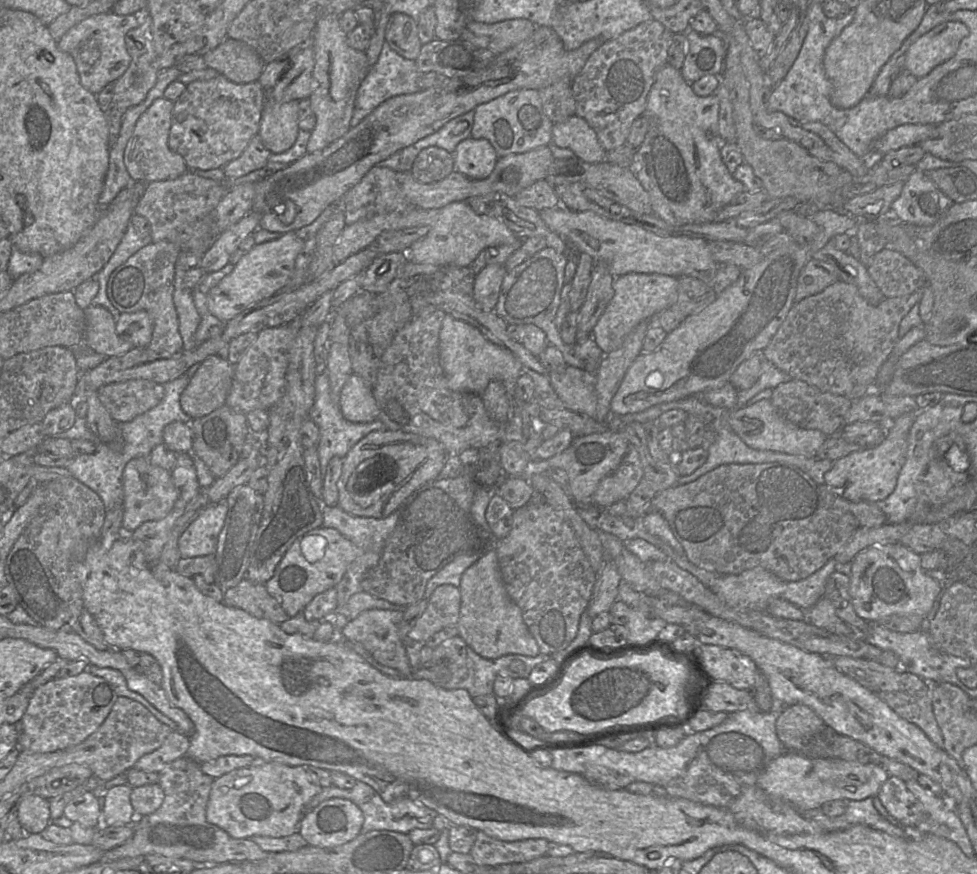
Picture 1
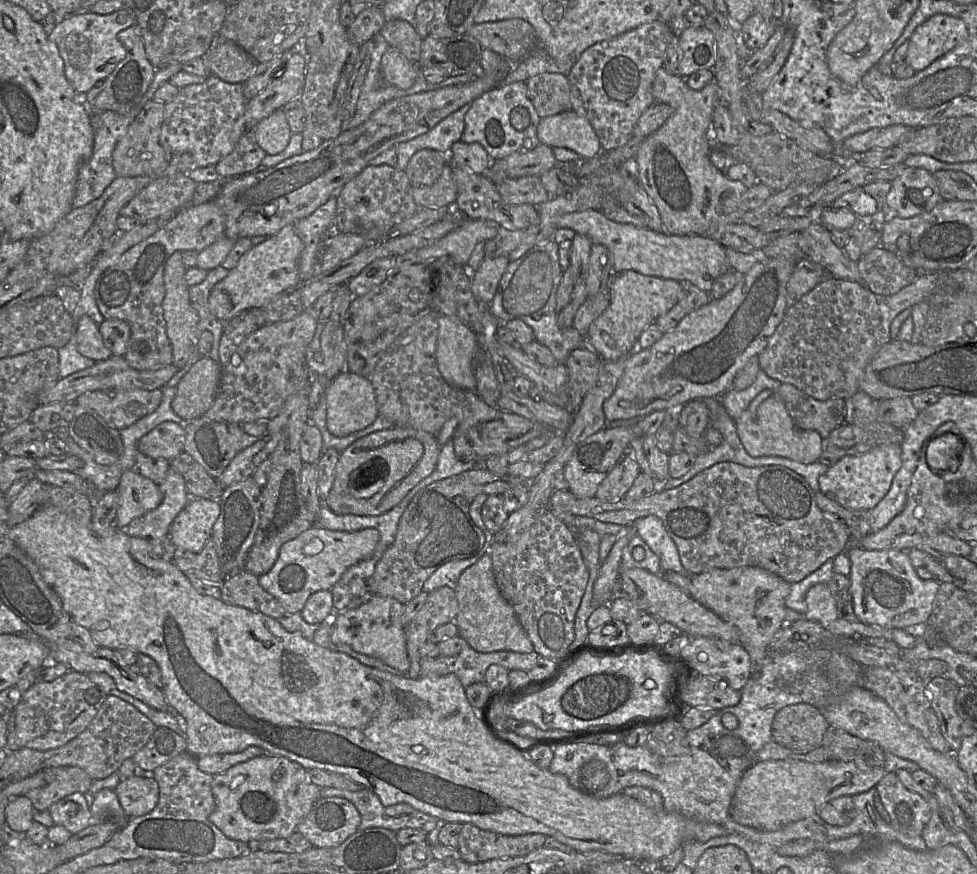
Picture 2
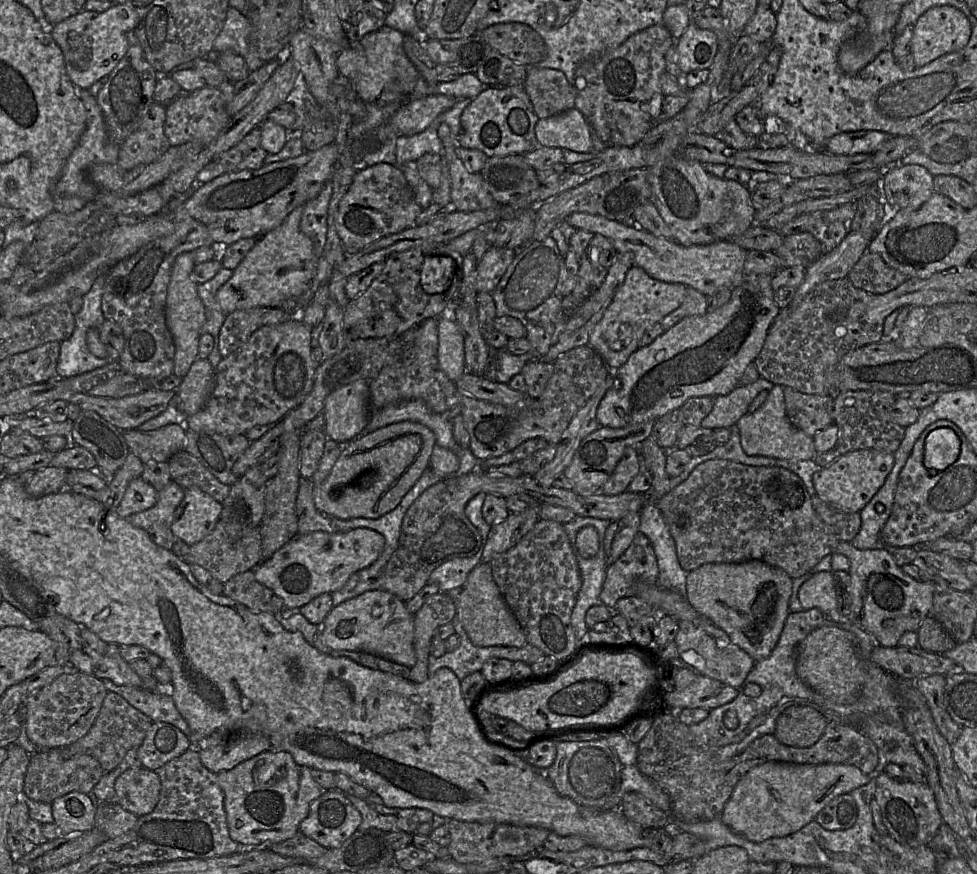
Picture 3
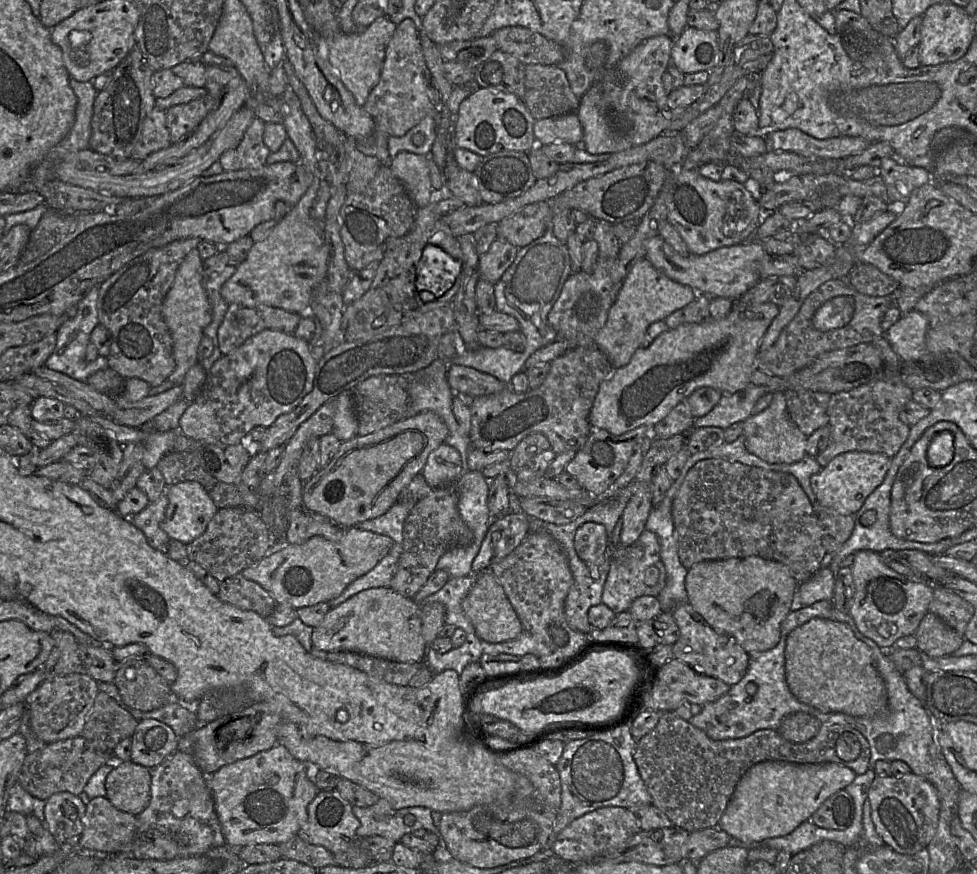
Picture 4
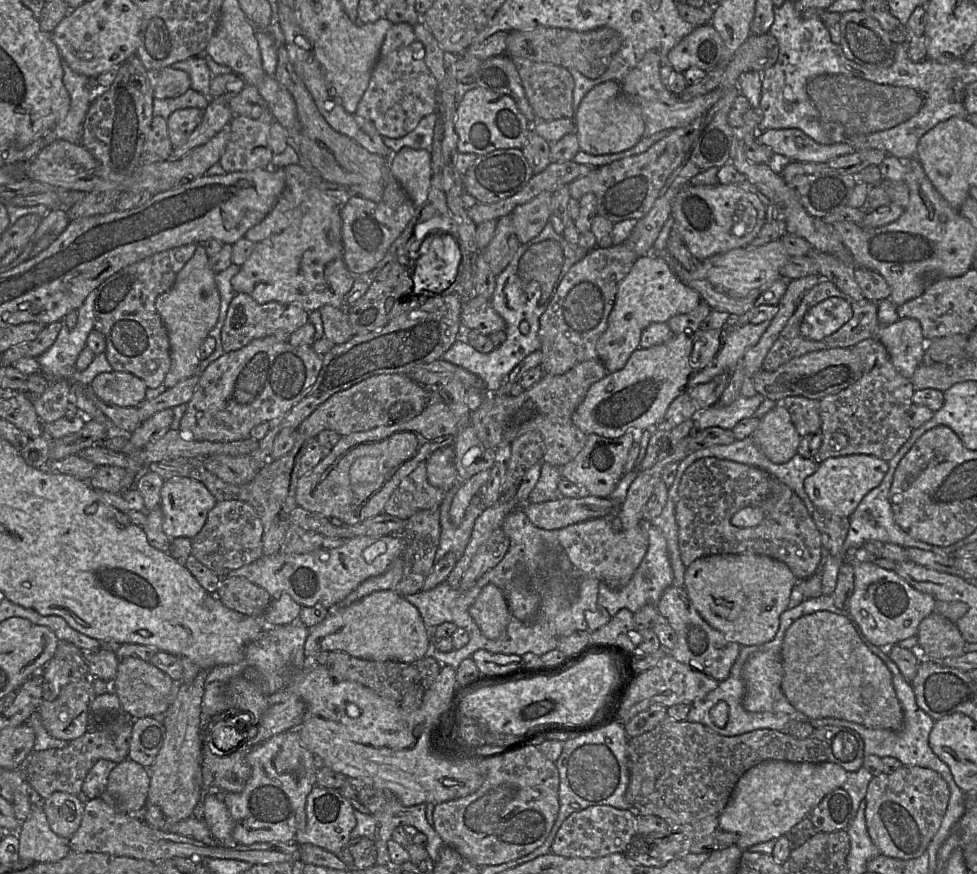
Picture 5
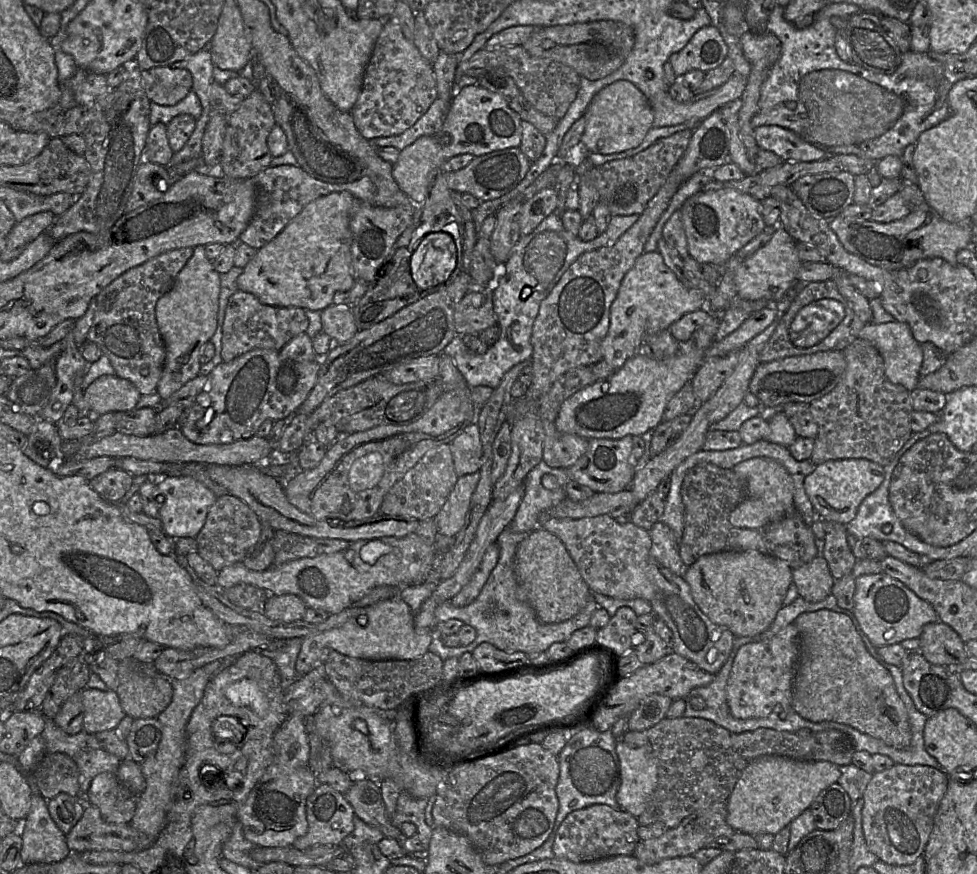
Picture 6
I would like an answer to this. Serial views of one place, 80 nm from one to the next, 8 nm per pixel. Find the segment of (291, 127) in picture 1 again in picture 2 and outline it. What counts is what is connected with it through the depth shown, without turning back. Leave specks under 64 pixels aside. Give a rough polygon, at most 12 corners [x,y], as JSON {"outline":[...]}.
{"outline":[[282,108],[254,127],[259,146],[281,153],[292,134]]}

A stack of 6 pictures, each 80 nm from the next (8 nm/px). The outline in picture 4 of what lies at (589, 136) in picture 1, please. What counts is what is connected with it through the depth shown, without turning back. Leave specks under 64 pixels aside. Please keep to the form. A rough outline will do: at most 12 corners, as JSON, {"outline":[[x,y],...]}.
{"outline":[[576,112],[535,120],[538,145],[581,146]]}

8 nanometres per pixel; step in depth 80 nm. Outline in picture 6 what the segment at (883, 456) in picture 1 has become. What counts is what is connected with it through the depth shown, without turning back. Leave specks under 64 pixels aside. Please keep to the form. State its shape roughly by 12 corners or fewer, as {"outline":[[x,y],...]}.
{"outline":[[863,458],[829,460],[806,476],[817,516],[847,525],[885,479]]}

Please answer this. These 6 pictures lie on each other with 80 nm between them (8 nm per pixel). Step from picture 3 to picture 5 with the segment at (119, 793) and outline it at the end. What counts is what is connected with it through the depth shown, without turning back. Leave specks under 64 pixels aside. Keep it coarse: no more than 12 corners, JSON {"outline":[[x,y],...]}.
{"outline":[[126,758],[110,772],[106,790],[120,811],[141,815],[148,768]]}

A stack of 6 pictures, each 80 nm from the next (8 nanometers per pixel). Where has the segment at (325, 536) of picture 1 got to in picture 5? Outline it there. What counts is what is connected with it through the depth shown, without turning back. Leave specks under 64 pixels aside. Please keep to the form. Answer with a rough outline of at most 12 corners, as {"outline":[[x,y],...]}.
{"outline":[[401,535],[263,555],[229,573],[329,610],[401,557]]}

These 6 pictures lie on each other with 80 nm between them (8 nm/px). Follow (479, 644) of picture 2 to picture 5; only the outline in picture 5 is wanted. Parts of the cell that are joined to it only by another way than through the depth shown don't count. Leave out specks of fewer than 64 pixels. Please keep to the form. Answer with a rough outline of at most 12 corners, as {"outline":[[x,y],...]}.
{"outline":[[487,584],[469,608],[482,634],[497,640],[511,619],[504,593]]}

